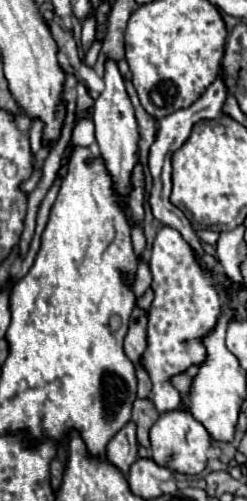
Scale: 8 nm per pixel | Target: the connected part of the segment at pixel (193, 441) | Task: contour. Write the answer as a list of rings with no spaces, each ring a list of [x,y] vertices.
[[[172,410],[162,414],[156,424],[150,430],[150,450],[152,460],[158,466],[170,468],[172,472],[180,474],[200,474],[206,468],[208,462],[208,448],[210,448],[210,434],[206,434],[206,428],[190,418],[190,414],[182,410]]]

